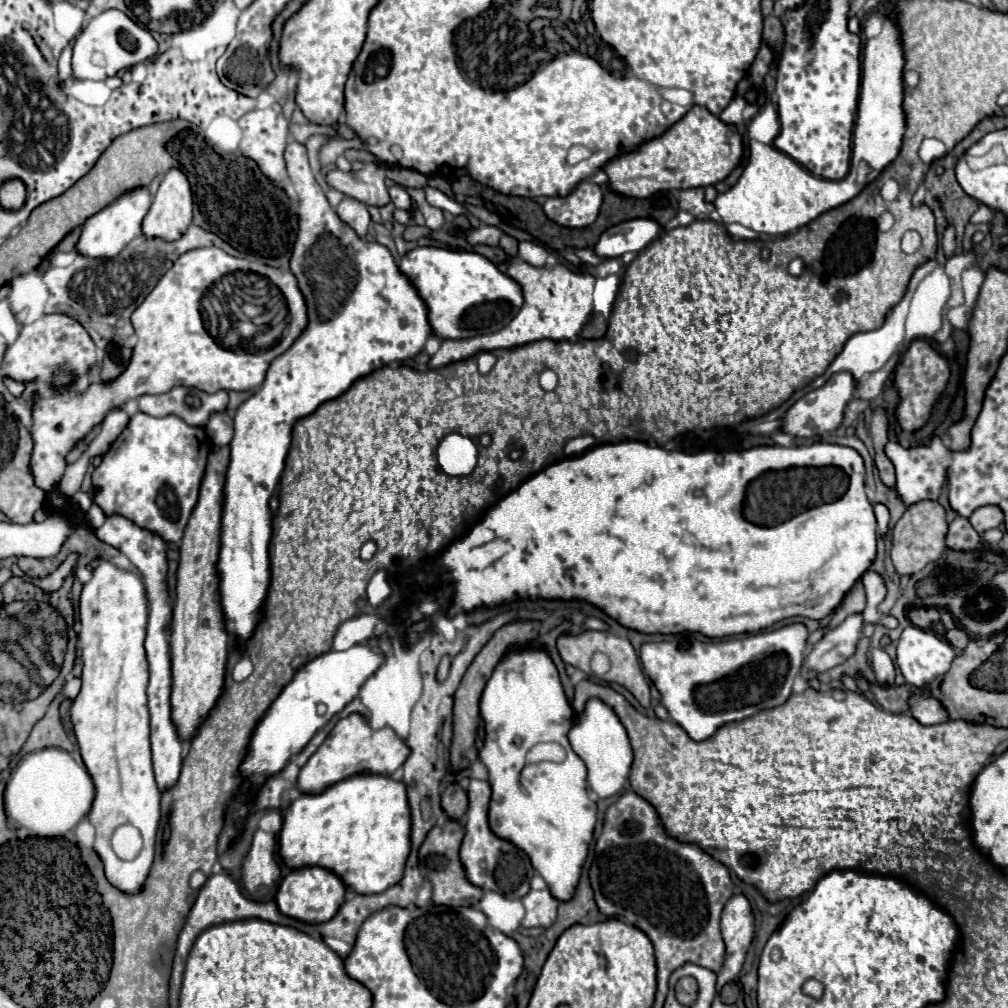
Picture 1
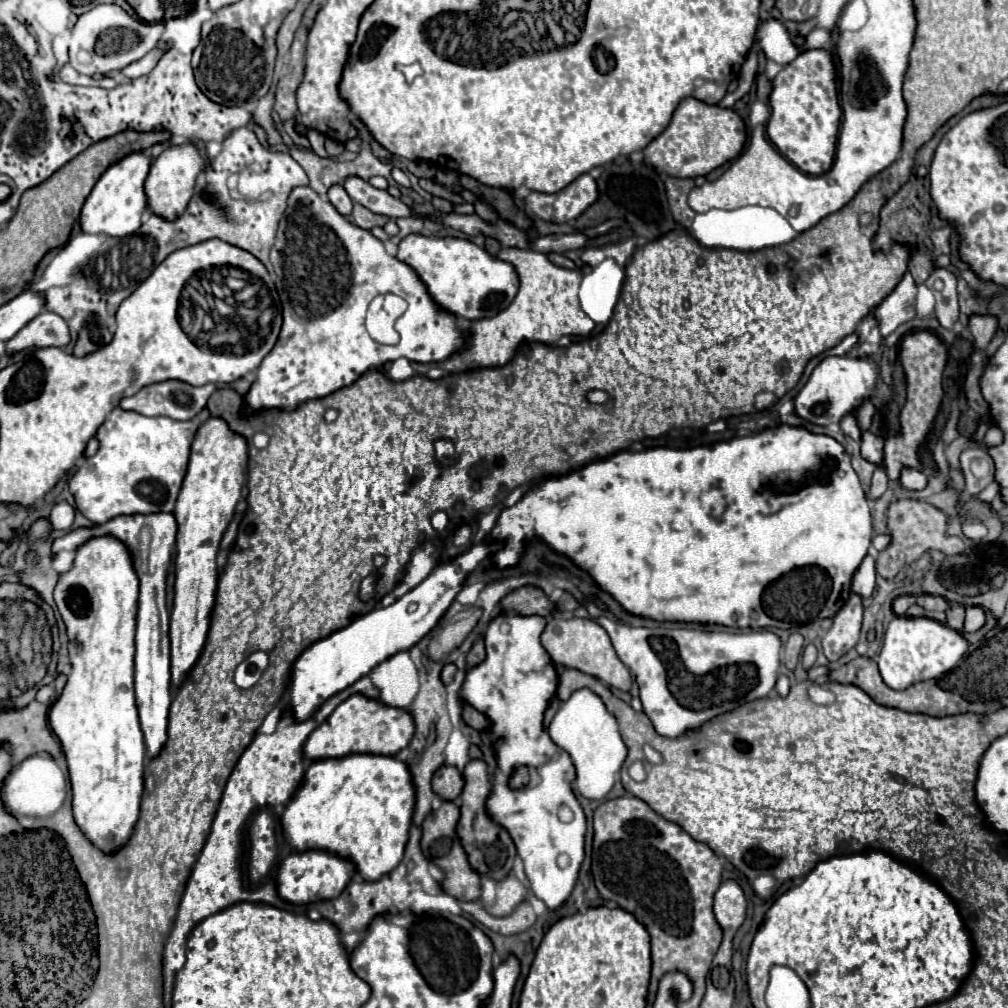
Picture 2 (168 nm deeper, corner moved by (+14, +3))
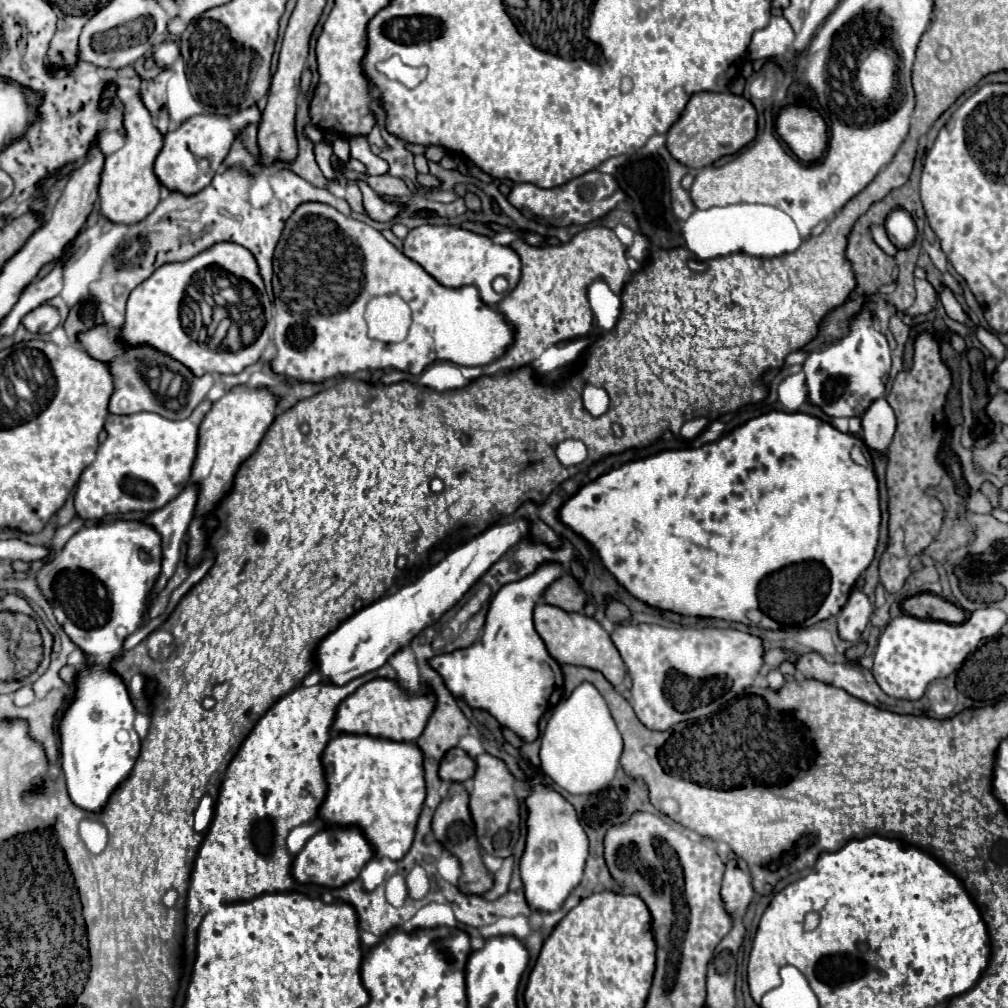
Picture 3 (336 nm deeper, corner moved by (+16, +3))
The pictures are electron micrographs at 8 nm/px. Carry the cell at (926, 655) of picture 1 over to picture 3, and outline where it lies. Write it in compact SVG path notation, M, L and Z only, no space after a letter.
M984 607L968 615L968 619L960 625L942 623L934 619L918 619L912 615L900 615L892 619L880 635L878 649L874 655L872 675L882 687L884 693L898 699L920 699L934 679L948 677L956 671L962 661L978 649L982 641L988 637L996 637L1006 623L1006 613L996 607Z

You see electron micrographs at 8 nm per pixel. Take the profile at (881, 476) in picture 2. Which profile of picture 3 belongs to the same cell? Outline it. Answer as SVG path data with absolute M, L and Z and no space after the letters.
M884 397L876 399L862 415L862 439L878 455L886 455L896 429L894 411Z

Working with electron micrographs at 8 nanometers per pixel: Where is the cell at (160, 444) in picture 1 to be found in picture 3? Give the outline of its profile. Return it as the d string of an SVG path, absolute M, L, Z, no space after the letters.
M204 399L184 421L170 421L156 413L108 415L106 441L98 447L94 463L82 471L76 485L74 505L78 517L100 521L106 515L130 511L150 513L176 499L190 481L198 425L210 407L212 401Z

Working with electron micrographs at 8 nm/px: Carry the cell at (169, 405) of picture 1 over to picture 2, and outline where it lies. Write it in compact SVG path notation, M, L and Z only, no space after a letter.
M168 379L142 387L136 395L122 399L120 407L142 415L166 415L176 421L188 421L206 407L214 389L214 383L192 387L184 381Z

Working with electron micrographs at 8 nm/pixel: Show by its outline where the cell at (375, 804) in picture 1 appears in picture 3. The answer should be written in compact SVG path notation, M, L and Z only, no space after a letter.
M338 735L334 737L322 755L322 767L326 777L326 797L318 807L318 819L324 825L340 825L340 827L358 827L368 839L374 857L378 859L394 859L400 861L404 853L410 849L416 821L426 797L424 785L424 769L422 769L422 751L410 743L396 743L388 739L378 739L370 735Z

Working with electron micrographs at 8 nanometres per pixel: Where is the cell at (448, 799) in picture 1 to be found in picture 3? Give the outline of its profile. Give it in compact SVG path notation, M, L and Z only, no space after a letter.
M454 747L444 755L438 775L440 775L442 781L464 783L474 775L474 769L476 769L474 759L470 759L462 749Z

